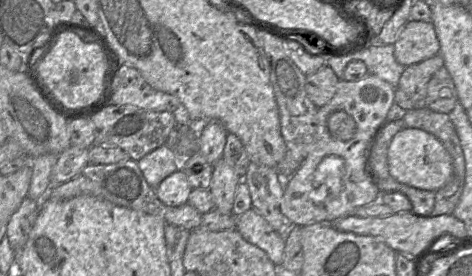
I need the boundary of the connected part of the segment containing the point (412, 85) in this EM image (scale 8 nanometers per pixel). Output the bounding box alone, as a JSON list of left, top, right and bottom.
[398,53,444,109]

